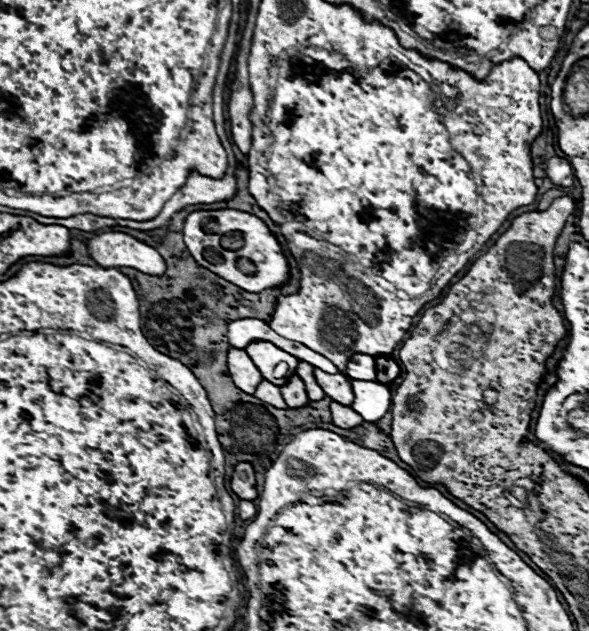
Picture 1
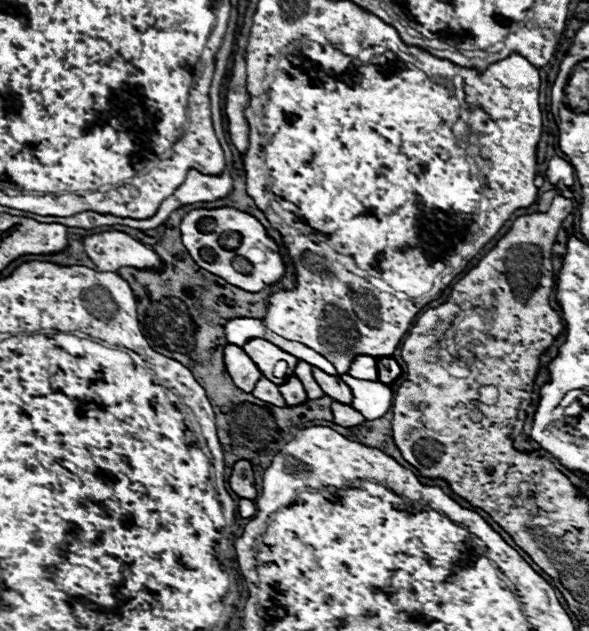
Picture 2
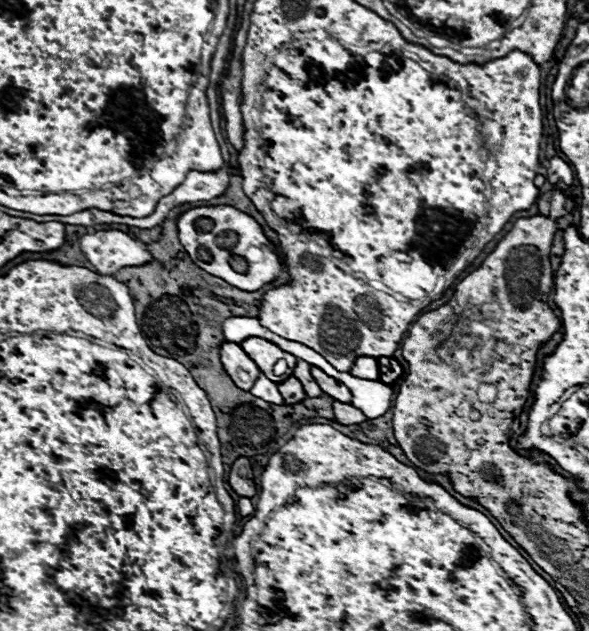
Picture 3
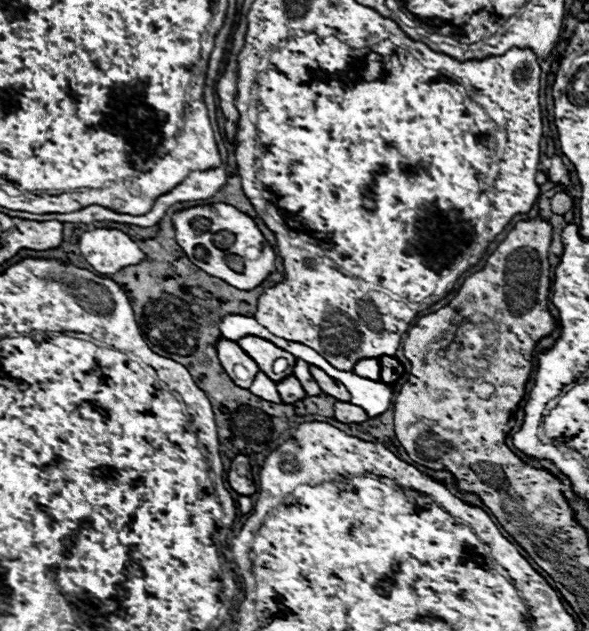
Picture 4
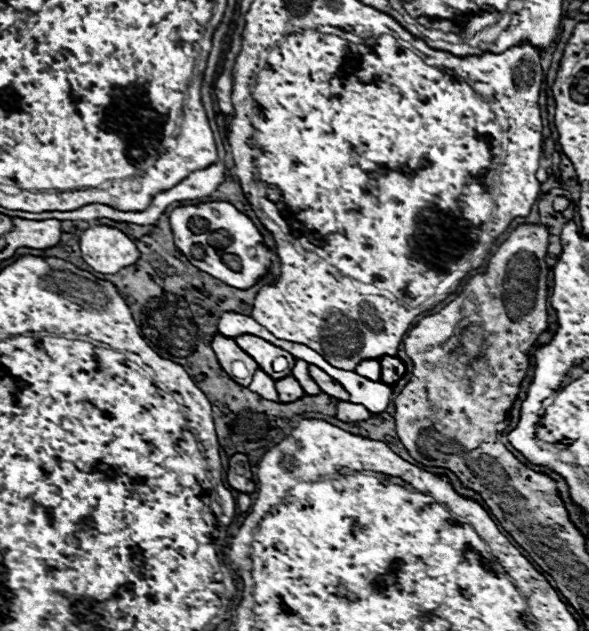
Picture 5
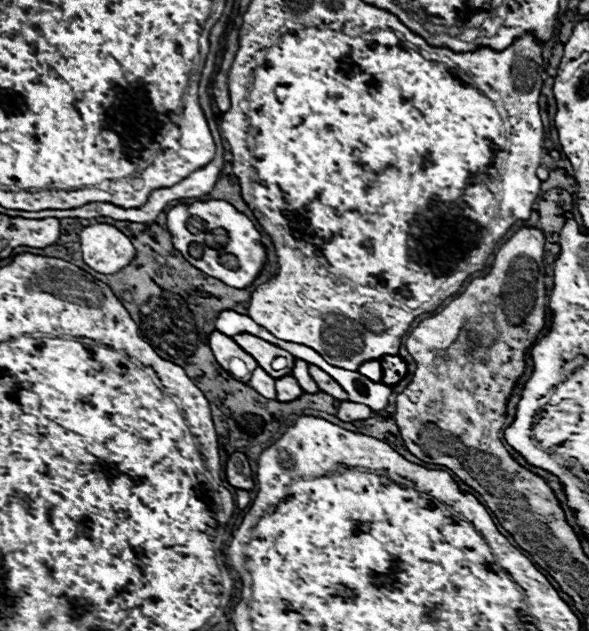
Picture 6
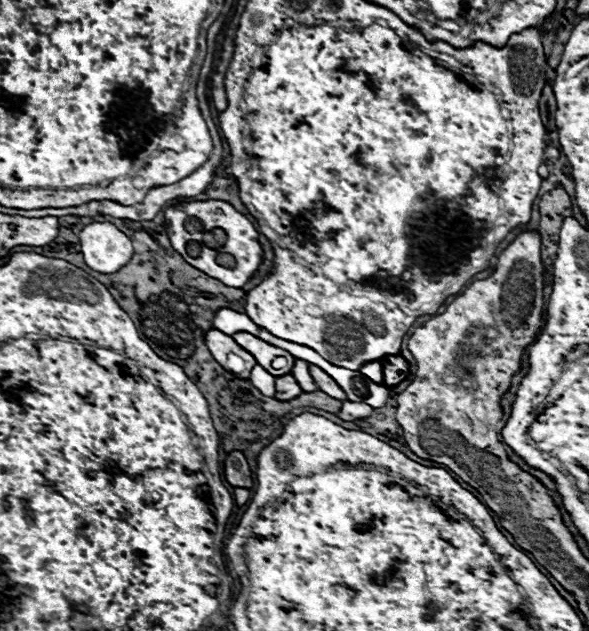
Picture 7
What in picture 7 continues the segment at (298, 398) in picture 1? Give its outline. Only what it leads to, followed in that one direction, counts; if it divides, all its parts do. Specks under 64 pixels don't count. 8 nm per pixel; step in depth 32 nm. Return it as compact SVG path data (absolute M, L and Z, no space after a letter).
M284 374L282 378L276 378L276 394L274 394L274 398L292 400L292 398L296 398L296 394L302 394L302 388L294 382L294 378L290 374Z

